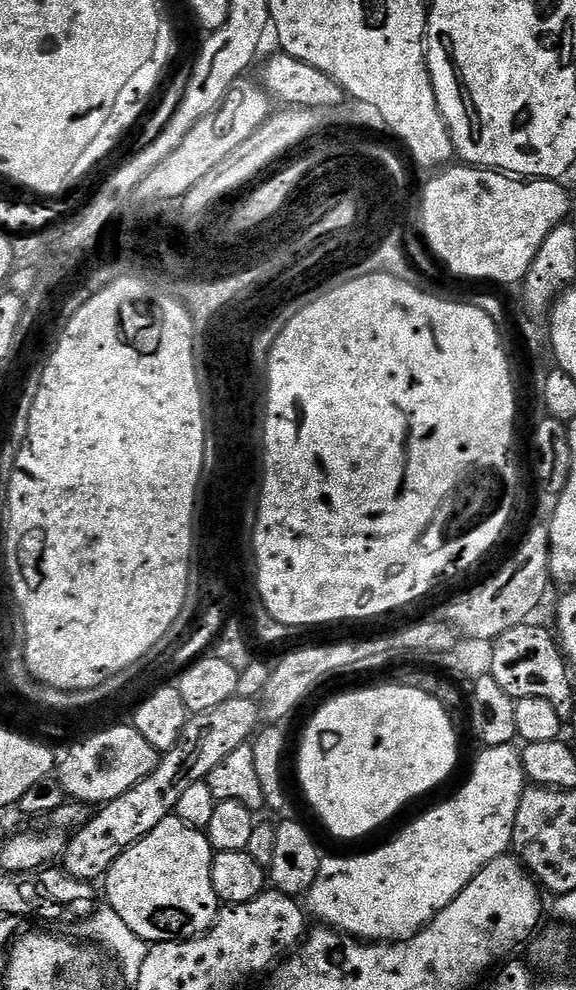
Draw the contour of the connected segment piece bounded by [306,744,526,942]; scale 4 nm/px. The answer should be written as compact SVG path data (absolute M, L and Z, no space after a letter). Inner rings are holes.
M512 744L485 747L483 751L460 793L418 817L397 840L361 856L325 855L321 859L318 878L306 894L310 908L312 903L313 910L324 919L321 921L366 942L407 940L446 910L494 858L505 855L513 847L520 799L526 787L524 758L521 749Z

